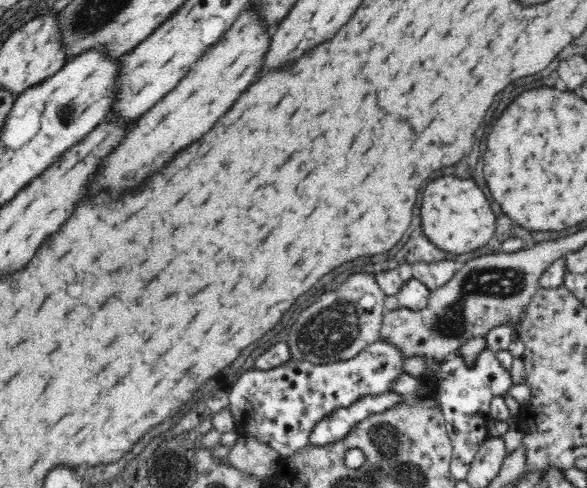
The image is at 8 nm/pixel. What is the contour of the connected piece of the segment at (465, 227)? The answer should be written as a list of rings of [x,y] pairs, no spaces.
[[[440,177],[430,181],[422,193],[422,227],[428,239],[442,251],[460,255],[480,249],[496,231],[494,213],[484,191],[472,179]]]

